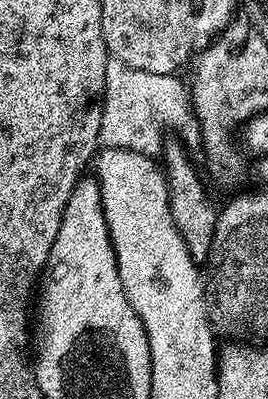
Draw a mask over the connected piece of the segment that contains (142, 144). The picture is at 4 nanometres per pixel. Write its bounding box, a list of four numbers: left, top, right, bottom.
[100,57,201,157]

